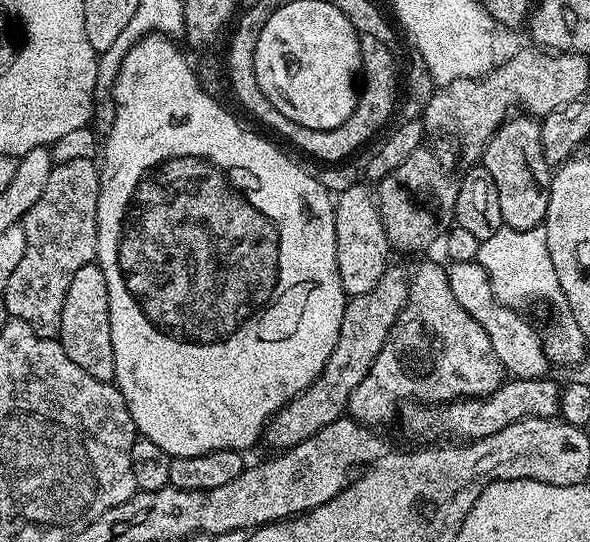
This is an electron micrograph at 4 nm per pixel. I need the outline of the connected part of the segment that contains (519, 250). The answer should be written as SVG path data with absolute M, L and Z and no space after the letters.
M545 225L527 230L510 230L502 226L496 236L479 242L477 262L488 272L492 292L505 306L521 311L522 306L533 302L558 302L562 296L560 280L556 280L556 268L552 268L552 256L548 256L548 236Z

